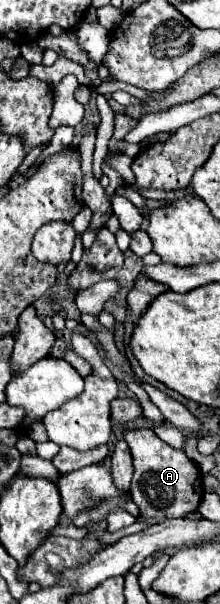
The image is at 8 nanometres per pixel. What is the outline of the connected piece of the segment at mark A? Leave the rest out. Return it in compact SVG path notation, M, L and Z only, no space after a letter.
M132 429L124 433L126 443L130 445L134 459L134 479L130 485L130 495L136 501L140 521L166 521L186 517L188 513L196 513L204 489L202 489L202 473L196 463L186 455L186 451L176 449L164 443L152 429Z

